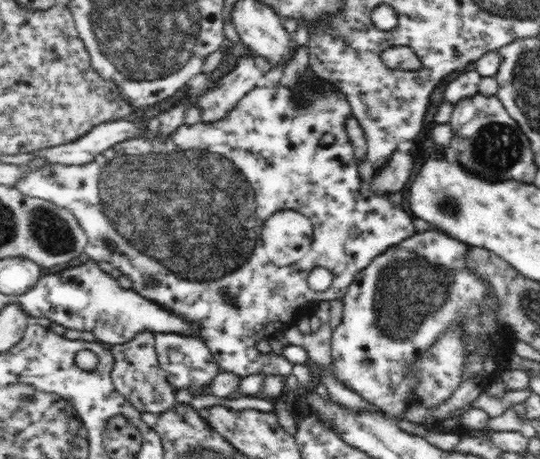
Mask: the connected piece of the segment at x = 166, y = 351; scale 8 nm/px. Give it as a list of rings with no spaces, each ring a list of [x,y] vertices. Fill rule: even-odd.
[[[154,333],[154,337],[159,366],[166,372],[166,378],[171,387],[175,390],[189,389],[195,393],[195,396],[209,395],[206,394],[206,388],[221,371],[209,347],[200,338],[193,335]]]

